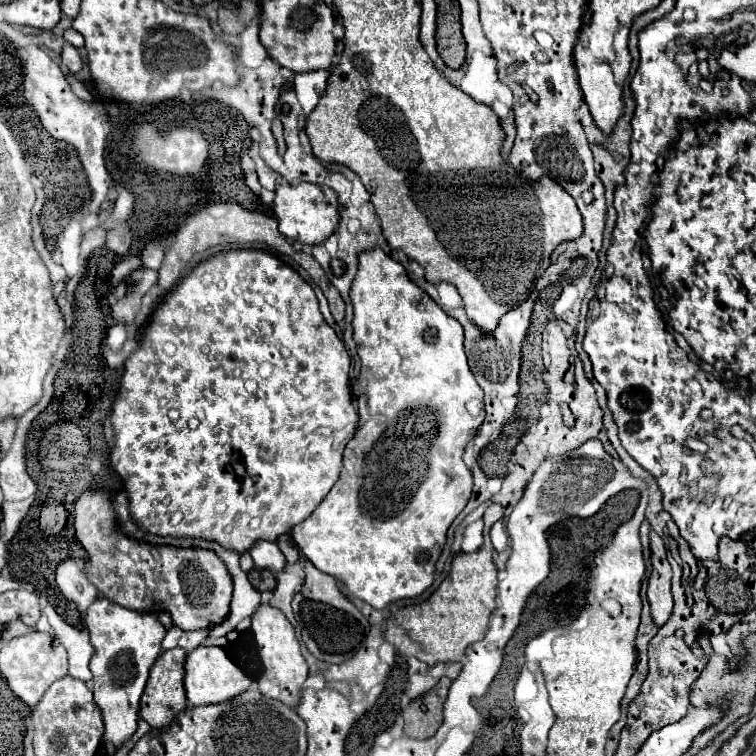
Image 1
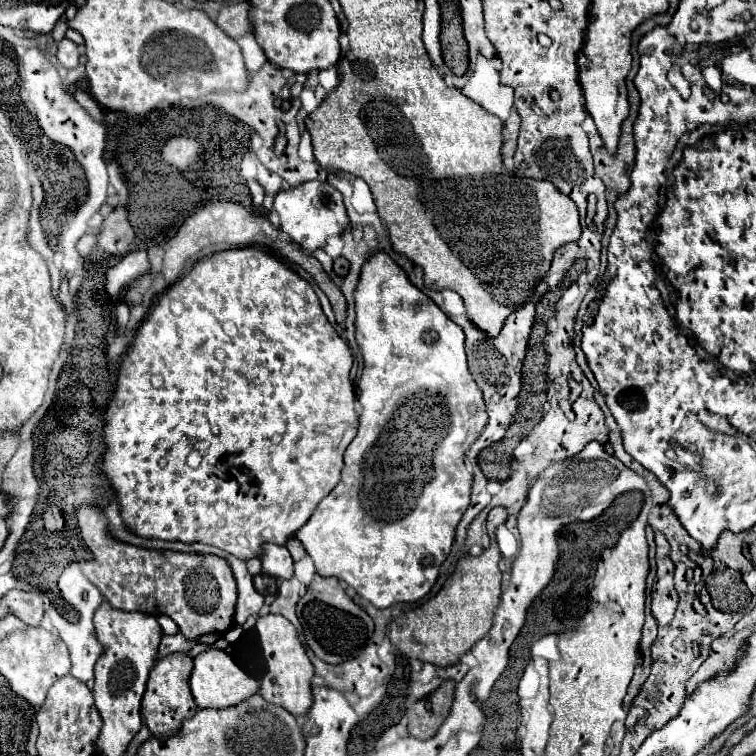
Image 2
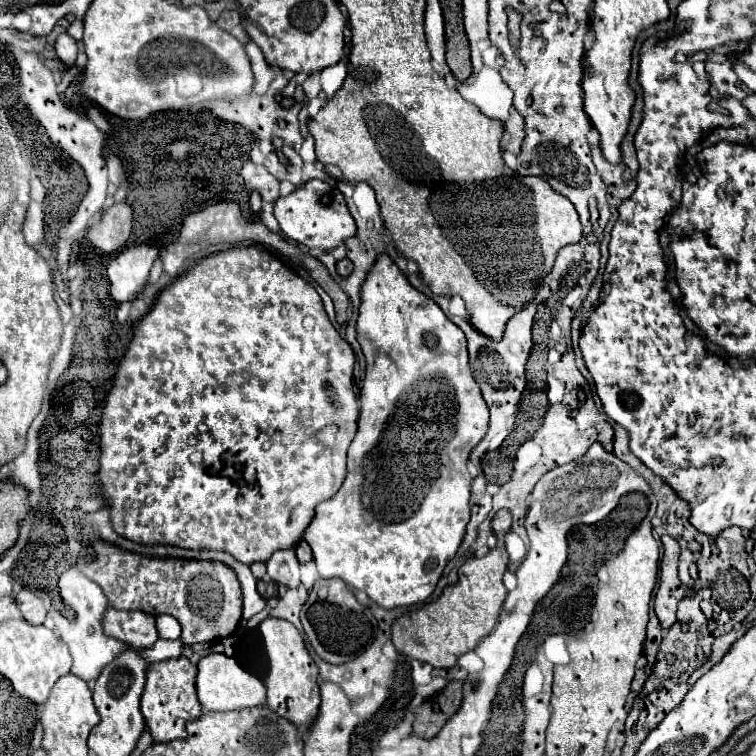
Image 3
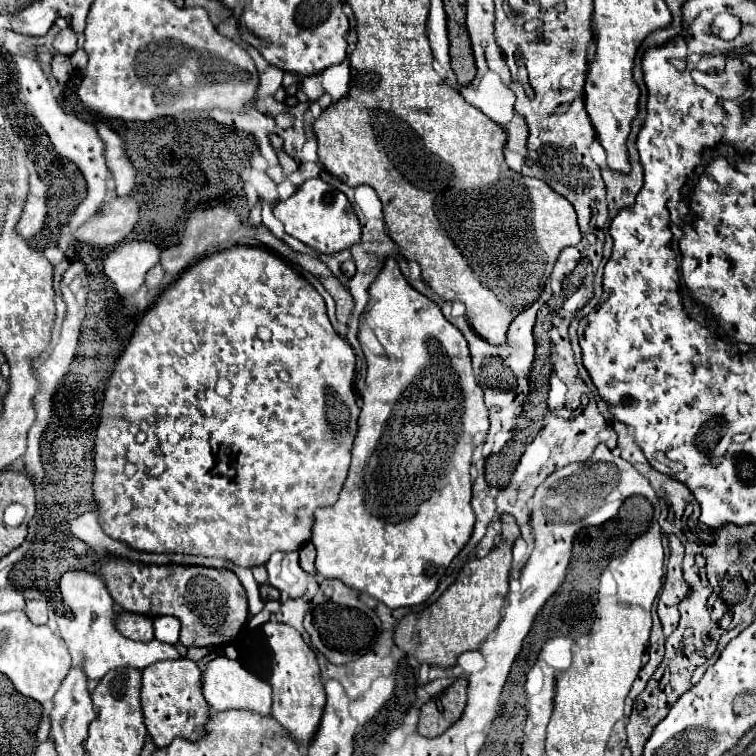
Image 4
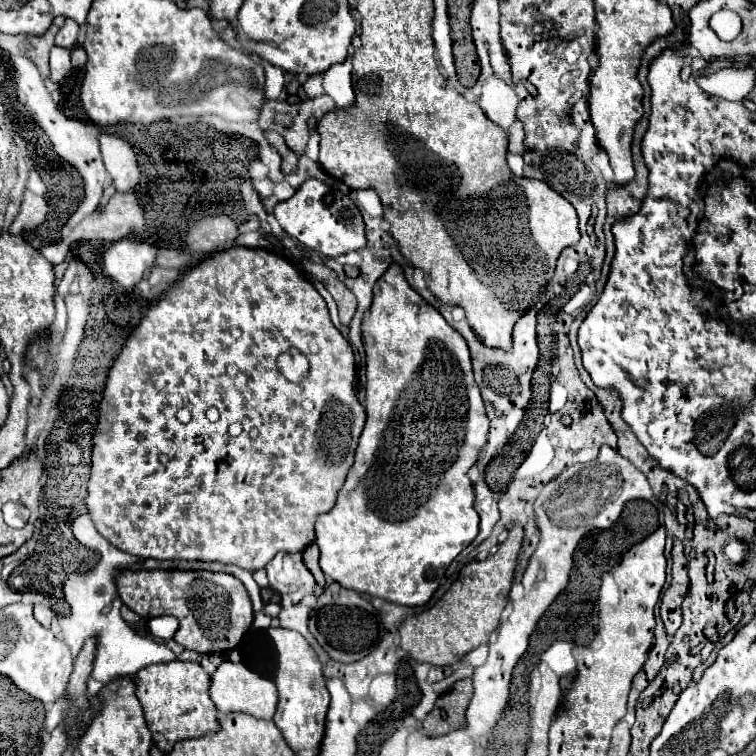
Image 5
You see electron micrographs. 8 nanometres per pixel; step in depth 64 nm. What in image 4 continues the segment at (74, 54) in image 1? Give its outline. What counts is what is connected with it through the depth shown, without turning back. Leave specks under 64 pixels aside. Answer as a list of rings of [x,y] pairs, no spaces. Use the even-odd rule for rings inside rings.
[[[68,26],[58,32],[58,36],[54,40],[54,48],[66,56],[72,56],[76,52],[76,38],[78,38],[78,34]]]

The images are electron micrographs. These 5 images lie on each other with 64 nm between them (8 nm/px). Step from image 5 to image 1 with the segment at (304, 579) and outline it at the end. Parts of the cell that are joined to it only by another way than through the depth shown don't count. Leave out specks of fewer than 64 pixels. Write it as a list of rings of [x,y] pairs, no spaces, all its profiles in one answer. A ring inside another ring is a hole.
[[[258,540],[250,548],[250,556],[254,558],[256,568],[272,570],[272,572],[282,572],[286,568],[286,556],[282,554],[282,550],[278,548],[278,544],[274,544],[274,542]]]

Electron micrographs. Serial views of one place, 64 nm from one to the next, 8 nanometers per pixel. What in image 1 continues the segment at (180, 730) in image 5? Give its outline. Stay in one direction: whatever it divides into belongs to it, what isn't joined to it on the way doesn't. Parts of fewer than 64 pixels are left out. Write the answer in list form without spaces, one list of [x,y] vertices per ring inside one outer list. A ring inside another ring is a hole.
[[[174,648],[168,652],[162,652],[160,658],[156,660],[156,664],[150,670],[150,678],[146,682],[146,690],[142,694],[140,700],[140,716],[150,724],[150,728],[158,730],[158,728],[166,728],[174,722],[174,718],[186,710],[186,690],[182,688],[182,676],[184,676],[184,668],[182,664],[186,662],[186,652],[182,648]]]

